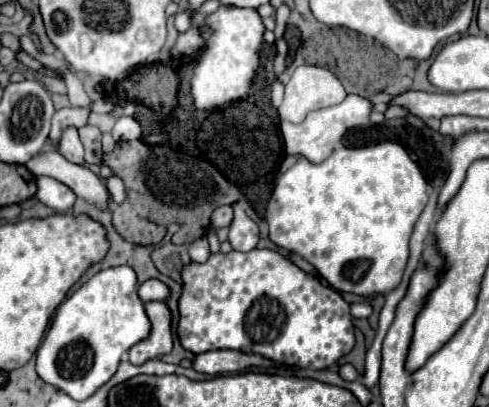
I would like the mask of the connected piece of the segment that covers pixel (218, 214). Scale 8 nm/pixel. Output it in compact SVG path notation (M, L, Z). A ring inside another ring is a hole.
M219 206L213 210L211 214L211 226L213 228L221 228L221 226L229 226L233 220L233 210L231 206Z

